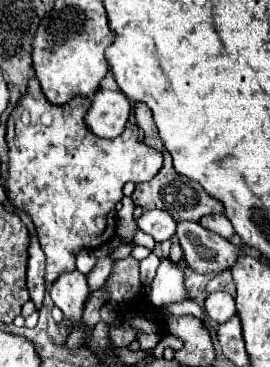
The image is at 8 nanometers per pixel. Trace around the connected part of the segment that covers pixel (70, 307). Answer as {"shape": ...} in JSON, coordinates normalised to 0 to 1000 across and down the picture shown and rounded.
{"shape":[[[285,733],[270,744],[226,744],[211,766],[189,777],[189,815],[196,826],[270,875],[270,896],[300,886],[300,853],[315,837],[315,815],[330,809],[322,760]]]}

